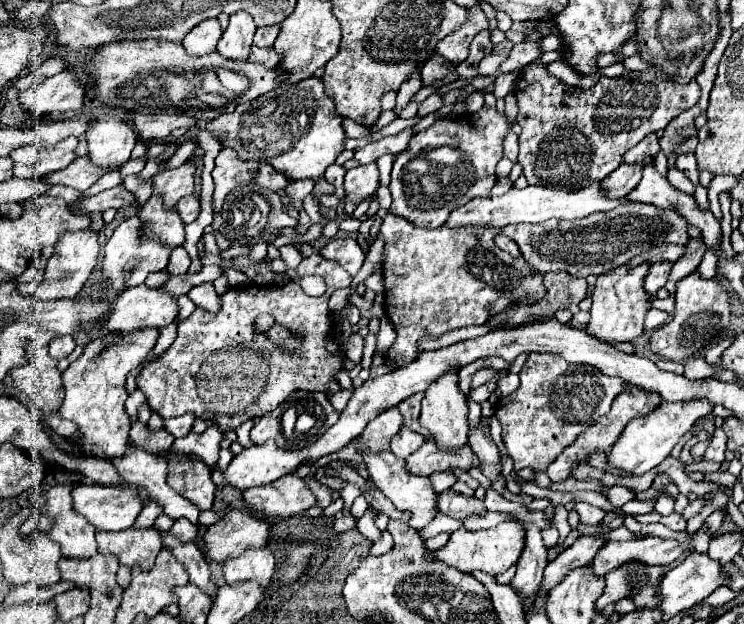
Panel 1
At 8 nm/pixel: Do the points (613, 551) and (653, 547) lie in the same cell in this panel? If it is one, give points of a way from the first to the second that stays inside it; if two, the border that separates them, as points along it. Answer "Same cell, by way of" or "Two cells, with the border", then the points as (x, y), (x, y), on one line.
Same cell, by way of (634, 549)

